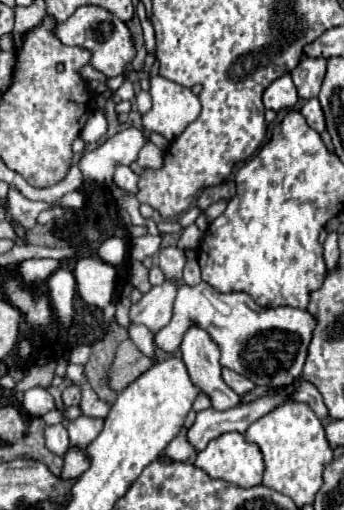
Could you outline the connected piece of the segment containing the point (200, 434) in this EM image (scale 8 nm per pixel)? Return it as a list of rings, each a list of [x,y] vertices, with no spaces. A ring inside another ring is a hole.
[[[272,394],[266,398],[256,398],[248,404],[240,404],[238,408],[226,412],[218,412],[214,408],[202,410],[196,416],[194,426],[188,430],[188,442],[194,446],[196,452],[200,452],[202,448],[206,448],[210,440],[218,438],[220,434],[226,432],[244,434],[256,420],[260,420],[262,416],[266,416],[268,412],[272,412],[290,398],[292,398],[290,394]]]

